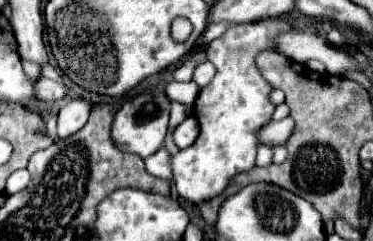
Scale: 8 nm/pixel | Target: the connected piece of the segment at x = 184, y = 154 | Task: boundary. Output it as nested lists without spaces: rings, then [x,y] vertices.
[[[285,18],[237,24],[207,46],[207,60],[217,68],[217,74],[209,86],[201,88],[193,106],[193,116],[199,120],[201,132],[189,148],[171,156],[175,188],[187,202],[199,204],[221,194],[237,172],[255,166],[259,130],[271,122],[271,110],[275,110],[275,104],[269,100],[273,88],[261,78],[255,58],[263,50],[275,52],[277,36],[291,28],[291,22]]]

